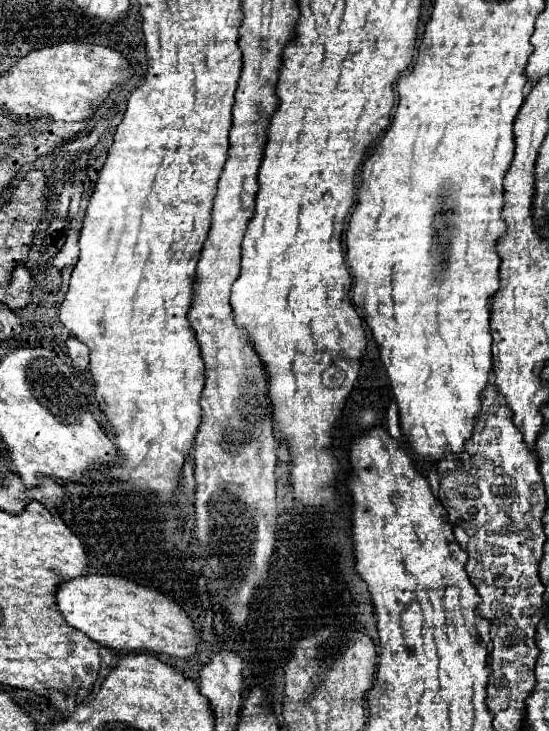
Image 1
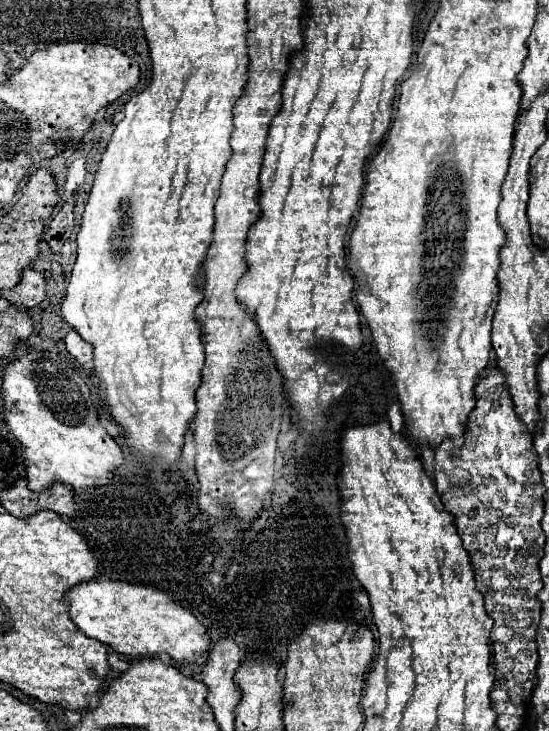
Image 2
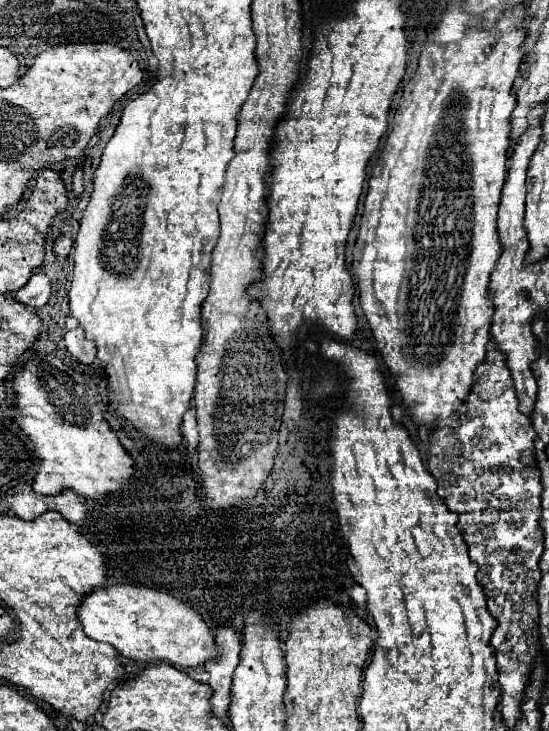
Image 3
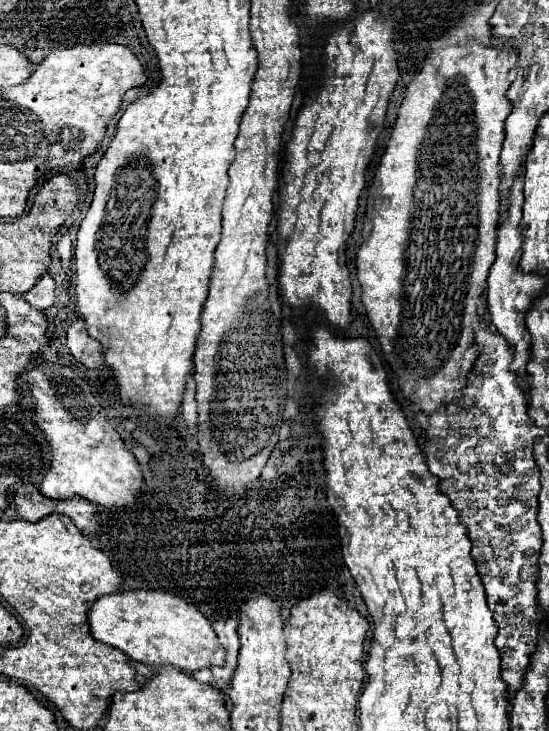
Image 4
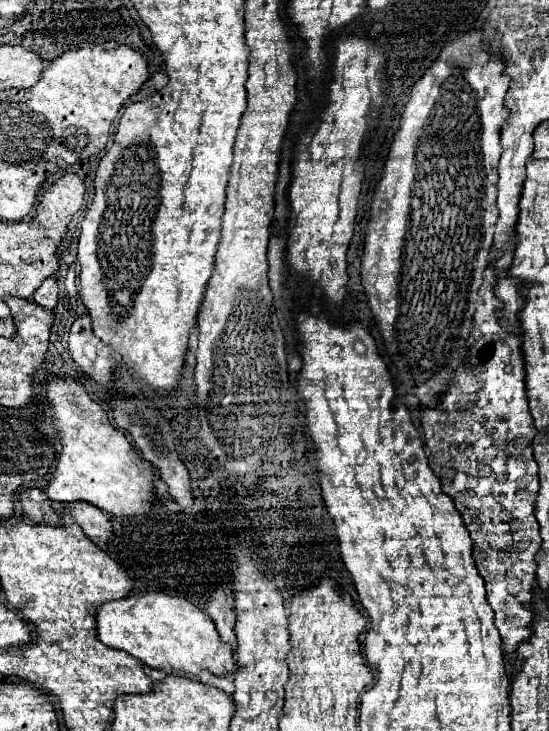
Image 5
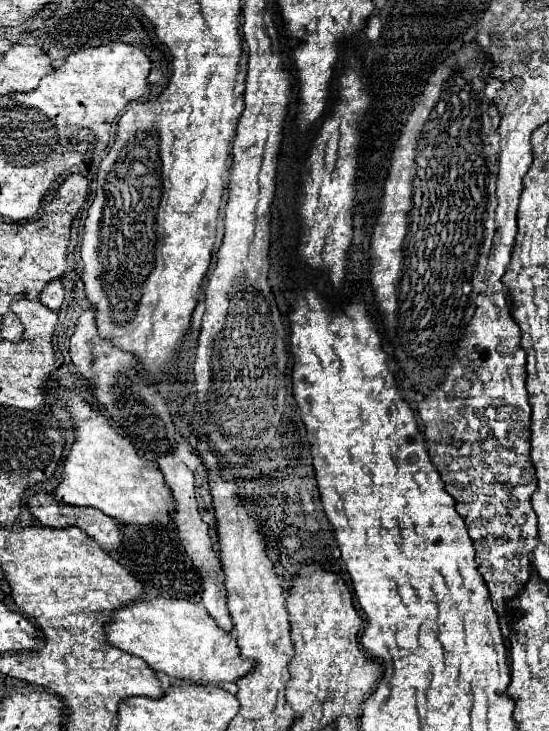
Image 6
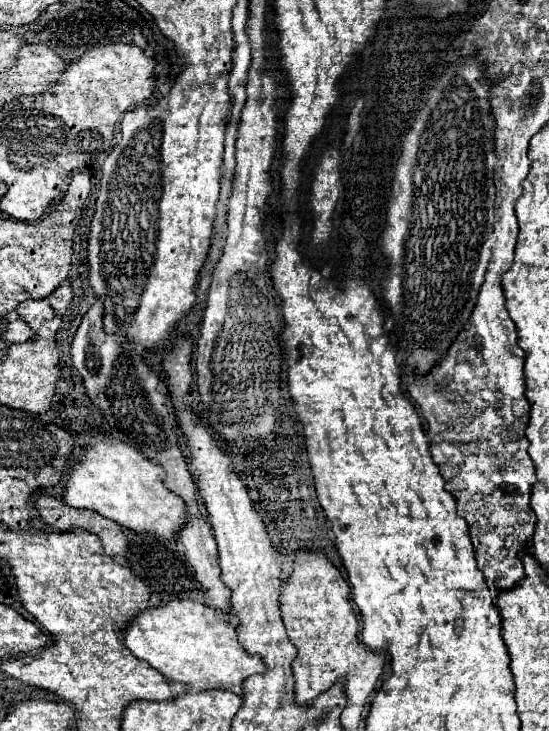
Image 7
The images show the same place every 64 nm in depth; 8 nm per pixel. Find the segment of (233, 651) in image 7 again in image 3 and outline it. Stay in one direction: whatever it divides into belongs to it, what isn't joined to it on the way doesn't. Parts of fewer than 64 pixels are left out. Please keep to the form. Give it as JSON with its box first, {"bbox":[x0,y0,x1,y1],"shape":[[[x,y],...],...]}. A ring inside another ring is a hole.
{"bbox":[76,584,218,666],"shape":[[[106,584],[92,588],[92,592],[82,596],[76,616],[88,638],[108,642],[124,658],[136,662],[198,666],[218,654],[214,634],[202,616],[174,596],[154,588],[130,584]]]}

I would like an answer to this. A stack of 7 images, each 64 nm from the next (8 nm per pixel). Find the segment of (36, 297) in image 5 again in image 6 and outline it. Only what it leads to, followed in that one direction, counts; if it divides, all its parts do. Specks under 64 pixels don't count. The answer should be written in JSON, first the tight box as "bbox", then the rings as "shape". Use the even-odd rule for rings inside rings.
{"bbox":[38,278,64,312],"shape":[[[60,278],[52,280],[52,282],[40,292],[38,298],[40,298],[40,302],[42,302],[44,306],[48,306],[50,310],[58,312],[60,304],[62,304],[62,300],[64,300],[64,290],[62,290],[62,282],[60,282]]]}

